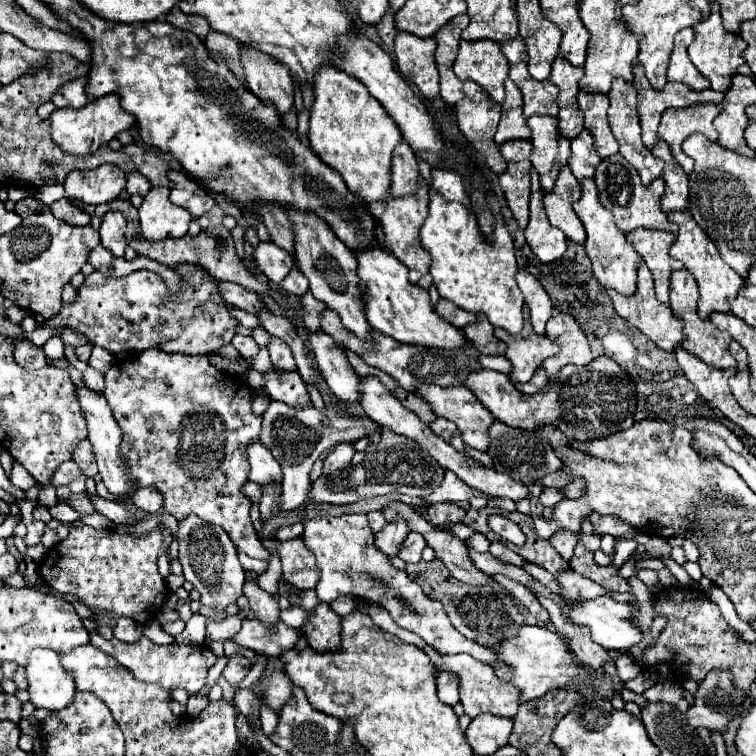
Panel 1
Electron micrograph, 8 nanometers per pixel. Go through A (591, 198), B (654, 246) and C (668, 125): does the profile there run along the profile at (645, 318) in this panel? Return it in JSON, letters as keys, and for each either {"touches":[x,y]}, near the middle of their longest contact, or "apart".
{"A":{"touches":[635,284]},"B":{"touches":[653,284]},"C":"apart"}

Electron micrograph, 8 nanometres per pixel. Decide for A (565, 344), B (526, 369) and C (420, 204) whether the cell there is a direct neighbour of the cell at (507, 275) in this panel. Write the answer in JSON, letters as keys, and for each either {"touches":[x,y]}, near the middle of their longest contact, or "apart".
{"A":"apart","B":{"touches":[521,329]},"C":{"touches":[420,230]}}

